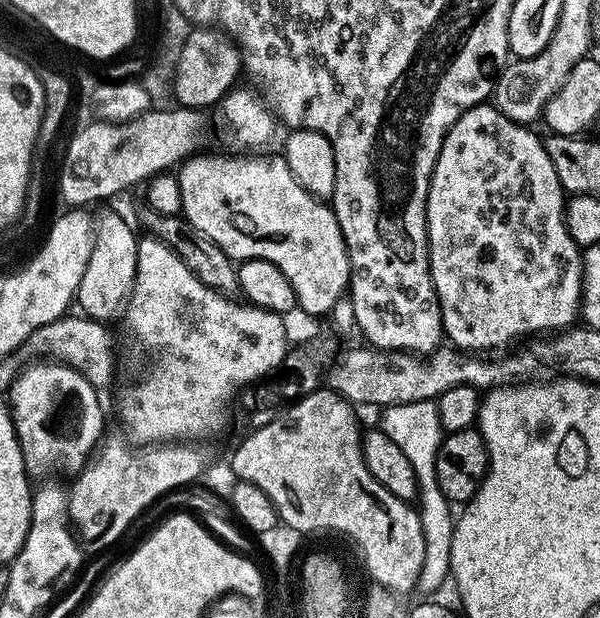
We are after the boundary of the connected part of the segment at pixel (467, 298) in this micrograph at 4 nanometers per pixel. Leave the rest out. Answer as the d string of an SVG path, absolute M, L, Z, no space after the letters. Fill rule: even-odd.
M481 104L478 106L472 106L462 116L458 116L458 120L452 127L446 132L444 137L444 143L440 149L440 155L435 162L435 170L431 176L431 184L428 186L427 196L427 228L428 228L428 260L429 270L431 272L432 286L435 288L436 295L439 300L440 315L443 318L443 328L445 337L453 347L460 349L464 352L484 352L480 350L496 350L498 348L504 348L510 345L514 339L526 336L528 334L550 334L553 332L560 332L573 325L572 322L575 318L579 319L582 314L582 299L584 297L584 255L582 253L582 247L574 241L570 236L570 232L566 228L564 223L564 207L566 205L566 191L564 185L558 180L558 172L554 172L554 164L550 160L550 156L546 152L541 135L536 135L532 128L527 125L520 125L512 119L508 119L506 115L499 110L496 105L493 104Z

